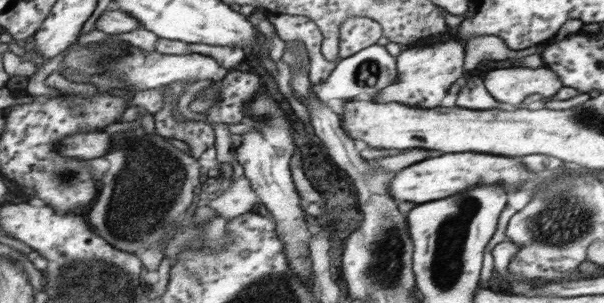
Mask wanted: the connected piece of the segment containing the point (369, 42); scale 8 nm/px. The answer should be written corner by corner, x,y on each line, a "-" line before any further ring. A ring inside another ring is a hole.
352,16
340,29
340,59
376,44
382,37
381,25
372,18

